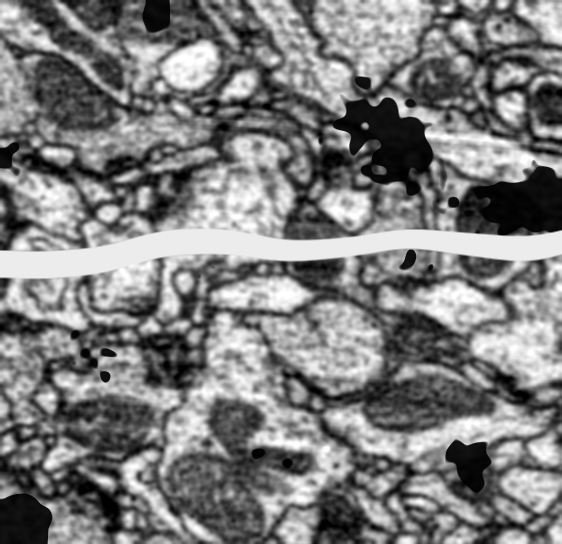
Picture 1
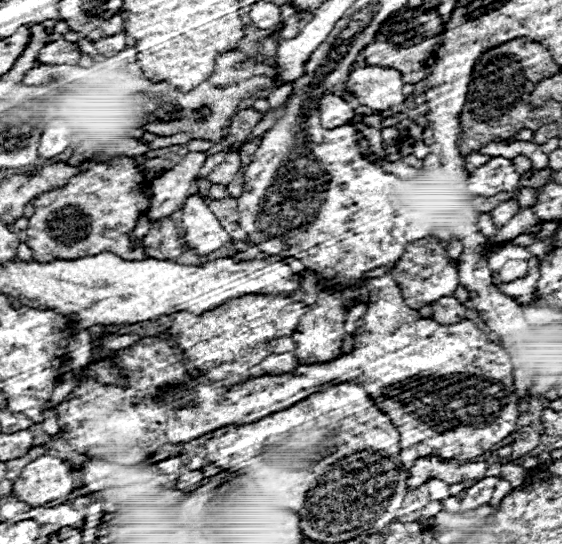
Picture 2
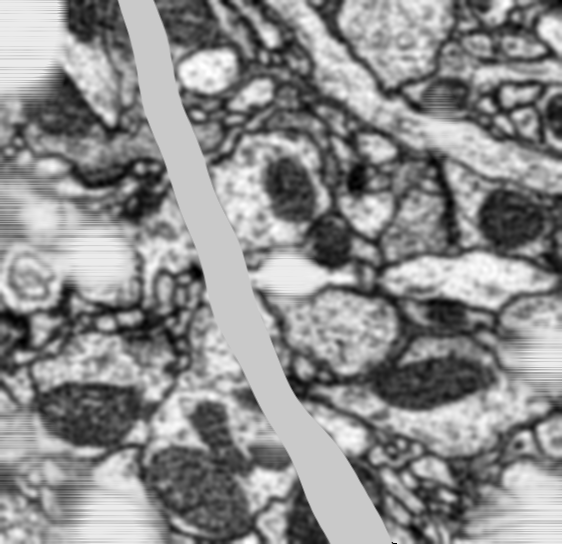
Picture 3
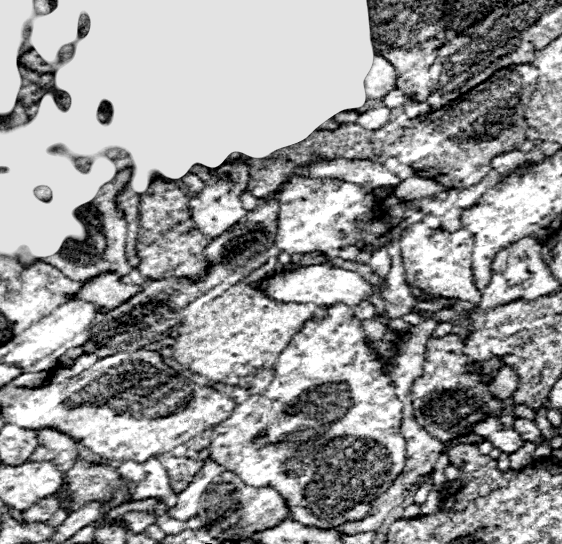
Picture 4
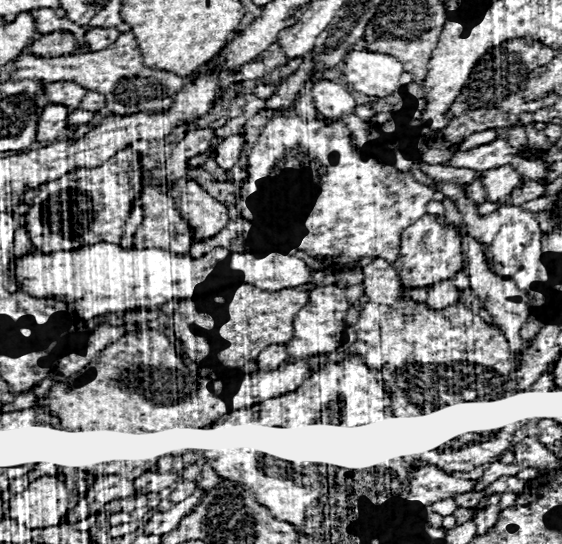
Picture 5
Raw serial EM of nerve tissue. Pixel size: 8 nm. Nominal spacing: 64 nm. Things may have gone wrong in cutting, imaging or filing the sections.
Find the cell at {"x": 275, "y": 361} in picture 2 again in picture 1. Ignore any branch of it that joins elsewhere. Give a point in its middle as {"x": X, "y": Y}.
{"x": 298, "y": 393}

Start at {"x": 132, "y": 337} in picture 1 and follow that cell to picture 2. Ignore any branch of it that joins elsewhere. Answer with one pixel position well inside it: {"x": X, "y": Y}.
{"x": 449, "y": 310}

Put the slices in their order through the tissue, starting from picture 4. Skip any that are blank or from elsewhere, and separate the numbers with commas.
4, 1, 3, 5, 2

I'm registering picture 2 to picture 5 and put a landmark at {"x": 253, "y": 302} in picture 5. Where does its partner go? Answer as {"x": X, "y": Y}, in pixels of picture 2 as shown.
{"x": 254, "y": 312}

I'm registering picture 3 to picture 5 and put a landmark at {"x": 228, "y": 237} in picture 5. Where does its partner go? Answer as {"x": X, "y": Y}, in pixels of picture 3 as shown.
{"x": 346, "y": 242}

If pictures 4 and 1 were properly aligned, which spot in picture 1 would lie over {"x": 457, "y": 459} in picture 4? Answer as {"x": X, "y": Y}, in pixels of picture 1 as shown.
{"x": 105, "y": 474}

